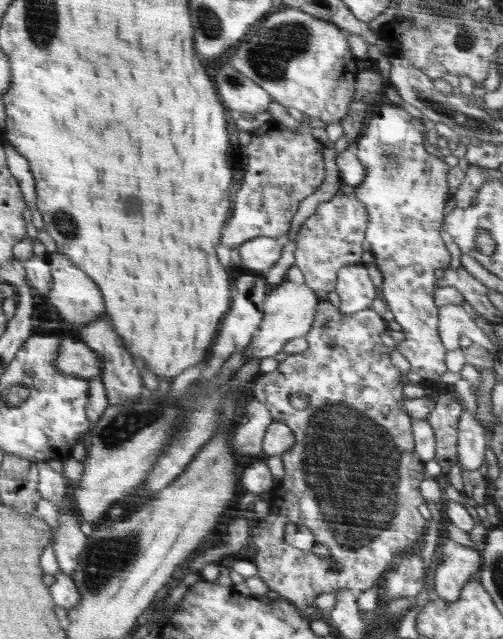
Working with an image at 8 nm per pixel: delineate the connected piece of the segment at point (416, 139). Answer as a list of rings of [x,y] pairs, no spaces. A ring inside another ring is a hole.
[[[382,103],[374,107],[371,119],[363,137],[356,142],[356,156],[364,166],[364,179],[360,185],[354,186],[354,196],[368,210],[368,227],[365,229],[365,239],[371,245],[374,262],[383,276],[380,286],[380,296],[394,314],[394,321],[400,325],[404,341],[399,343],[395,351],[402,353],[408,360],[411,371],[426,380],[439,380],[446,371],[444,355],[446,349],[438,339],[438,307],[434,305],[434,271],[448,267],[450,251],[442,243],[438,229],[442,225],[442,209],[448,201],[448,185],[446,172],[449,165],[441,158],[430,153],[430,145],[426,145],[426,136],[431,124],[427,119],[415,118],[404,108],[393,103]]]

